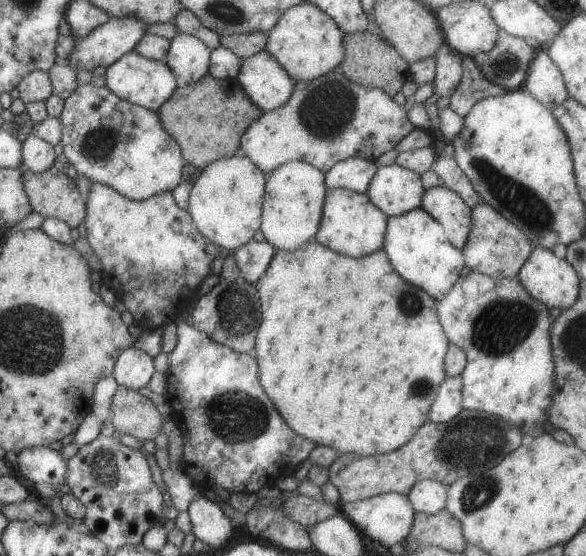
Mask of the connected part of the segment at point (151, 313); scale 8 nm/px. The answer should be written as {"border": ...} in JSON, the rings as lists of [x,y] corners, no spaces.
{"border":[[[93,183],[93,186],[90,188],[90,193],[86,204],[86,217],[84,222],[88,230],[87,239],[89,244],[92,246],[92,249],[104,266],[101,271],[101,284],[107,285],[108,288],[116,294],[116,298],[123,302],[126,306],[126,310],[129,310],[129,312],[131,312],[133,315],[134,324],[143,330],[161,328],[167,326],[169,323],[173,323],[178,315],[180,315],[191,303],[191,301],[194,300],[199,294],[201,282],[205,280],[206,276],[209,276],[209,274],[212,273],[211,269],[214,260],[217,260],[219,257],[223,257],[225,259],[230,254],[233,254],[233,252],[228,251],[222,246],[216,245],[214,242],[211,242],[204,237],[204,234],[198,229],[198,226],[192,219],[190,212],[188,210],[179,208],[179,205],[177,204],[177,201],[175,200],[175,197],[171,191],[153,195],[151,198],[145,199],[144,201],[134,201],[133,199],[119,194],[119,192],[112,189],[110,186],[101,183]]]}

